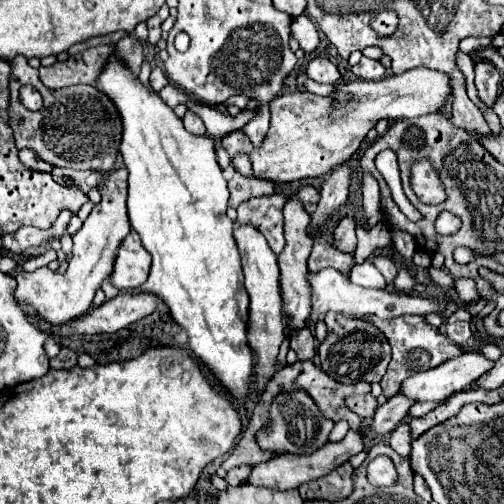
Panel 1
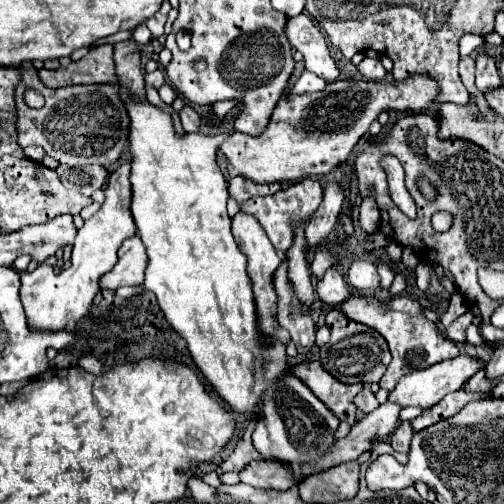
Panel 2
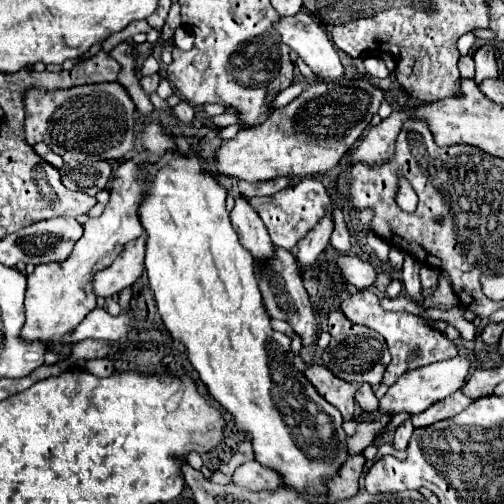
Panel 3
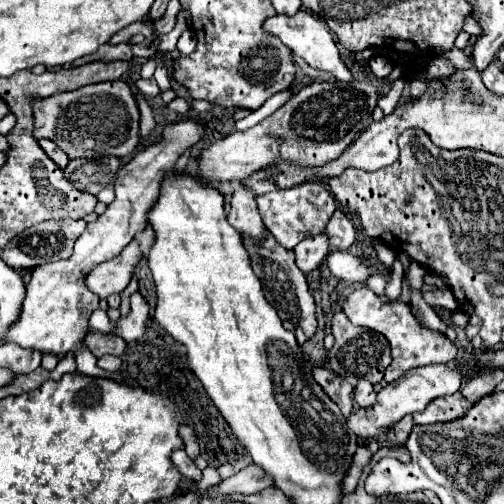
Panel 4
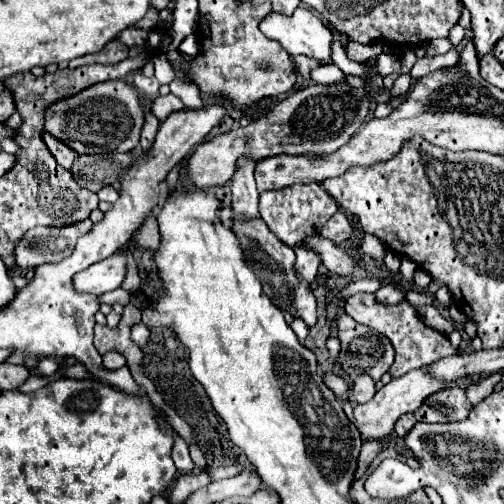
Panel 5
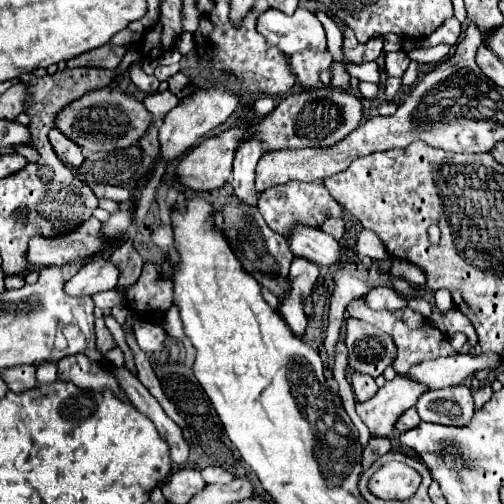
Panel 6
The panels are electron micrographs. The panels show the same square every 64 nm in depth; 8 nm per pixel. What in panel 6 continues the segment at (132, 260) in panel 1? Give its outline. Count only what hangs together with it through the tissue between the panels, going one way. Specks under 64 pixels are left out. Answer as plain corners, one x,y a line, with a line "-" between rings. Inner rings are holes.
98,256
96,260
84,264
82,270
64,286
64,290
70,296
92,296
96,292
116,288
118,276
118,268
104,256

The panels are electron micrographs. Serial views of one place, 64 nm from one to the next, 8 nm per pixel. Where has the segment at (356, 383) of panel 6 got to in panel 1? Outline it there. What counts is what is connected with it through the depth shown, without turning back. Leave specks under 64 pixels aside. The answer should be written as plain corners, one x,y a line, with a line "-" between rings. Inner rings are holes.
364,394
364,396
348,396
346,406
352,412
356,412
360,418
372,418
378,404
376,404
376,398
372,394

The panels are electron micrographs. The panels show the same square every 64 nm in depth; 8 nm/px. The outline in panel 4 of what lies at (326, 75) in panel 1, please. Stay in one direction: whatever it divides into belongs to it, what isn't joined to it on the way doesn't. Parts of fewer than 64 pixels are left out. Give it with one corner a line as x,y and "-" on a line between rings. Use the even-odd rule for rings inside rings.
298,10
294,16
272,16
266,20
264,24
264,30
278,36
290,50
292,54
300,56
306,60
308,66
316,68
316,70
324,70
324,72
332,72
336,76
336,80
340,82
350,82
352,80
352,72
346,68
346,64
340,60
340,54
338,54
338,48
336,48
336,42
330,34
330,30
326,28
326,22
316,18
312,12
308,10

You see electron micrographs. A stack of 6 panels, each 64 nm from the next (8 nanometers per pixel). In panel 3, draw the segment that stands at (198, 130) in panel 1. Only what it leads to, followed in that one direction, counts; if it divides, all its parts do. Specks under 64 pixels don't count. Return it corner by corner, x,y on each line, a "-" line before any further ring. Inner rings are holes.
182,100
174,110
176,110
176,116
178,116
184,124
190,124
190,122
194,120
194,110
192,110
192,106
190,106
188,102

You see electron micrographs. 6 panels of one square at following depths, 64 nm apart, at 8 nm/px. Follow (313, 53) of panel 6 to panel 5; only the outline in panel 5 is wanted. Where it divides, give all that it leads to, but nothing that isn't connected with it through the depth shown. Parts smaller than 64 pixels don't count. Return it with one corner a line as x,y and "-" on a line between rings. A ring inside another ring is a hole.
296,56
296,58
294,58
294,64
296,64
296,68
298,68
298,74
300,74
304,80
310,80
310,68
320,66
316,60
310,60
310,58
306,58
306,56

